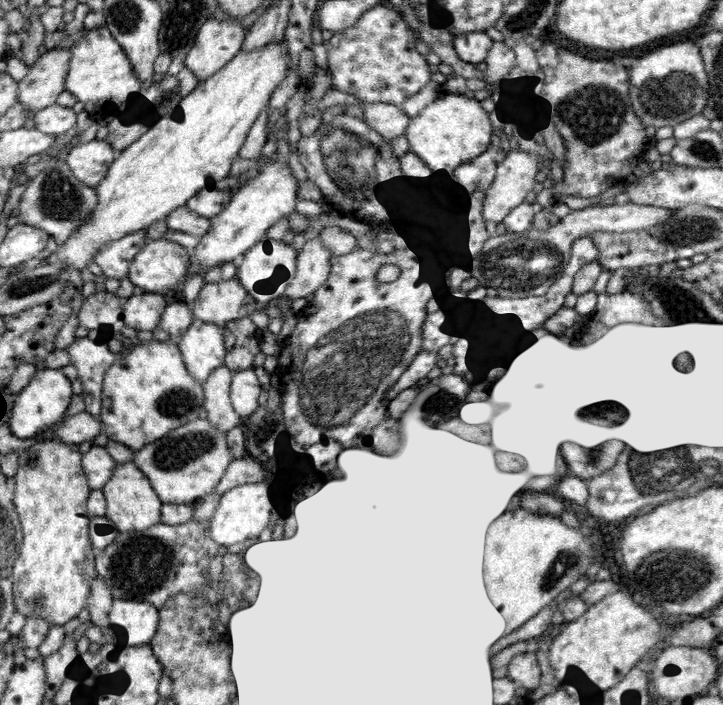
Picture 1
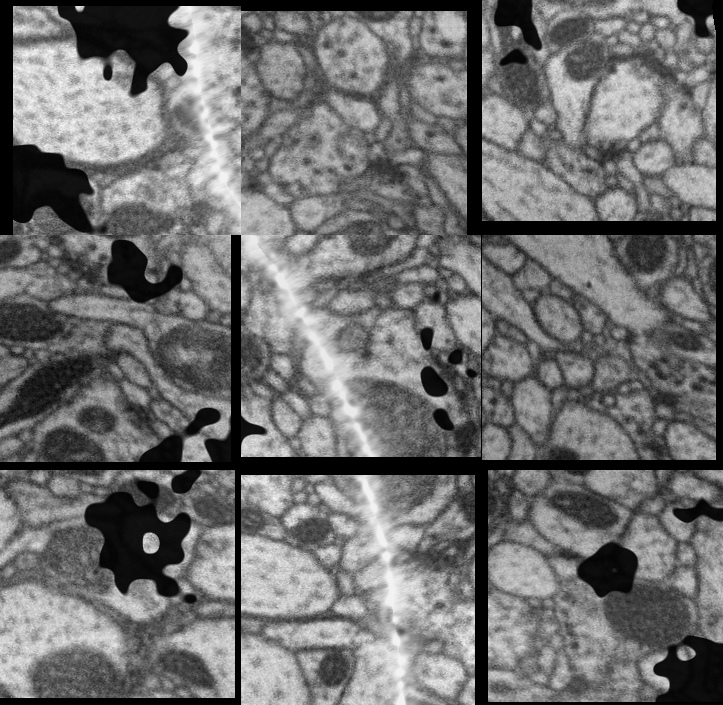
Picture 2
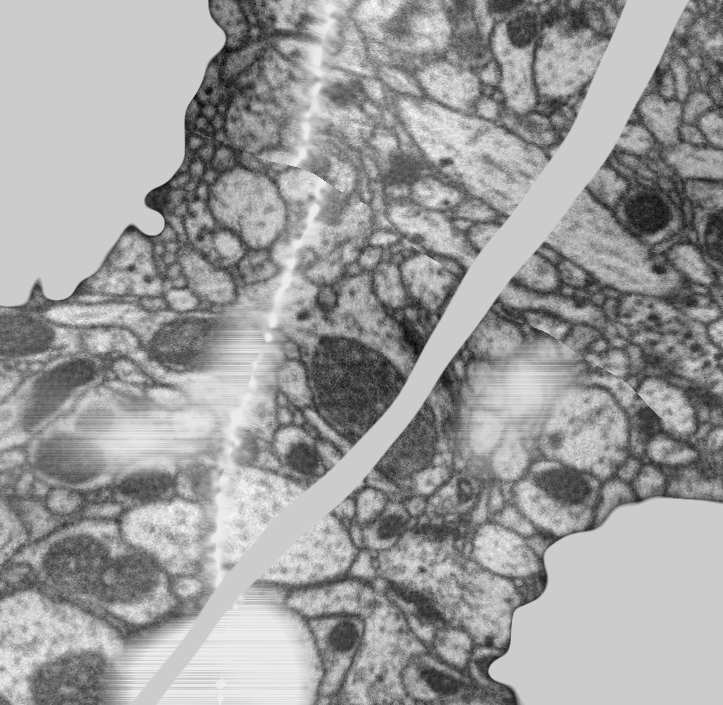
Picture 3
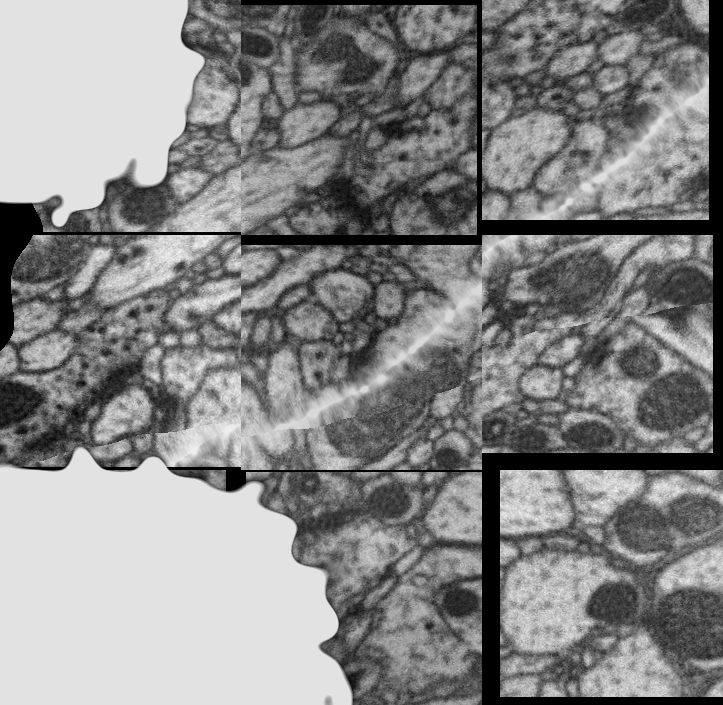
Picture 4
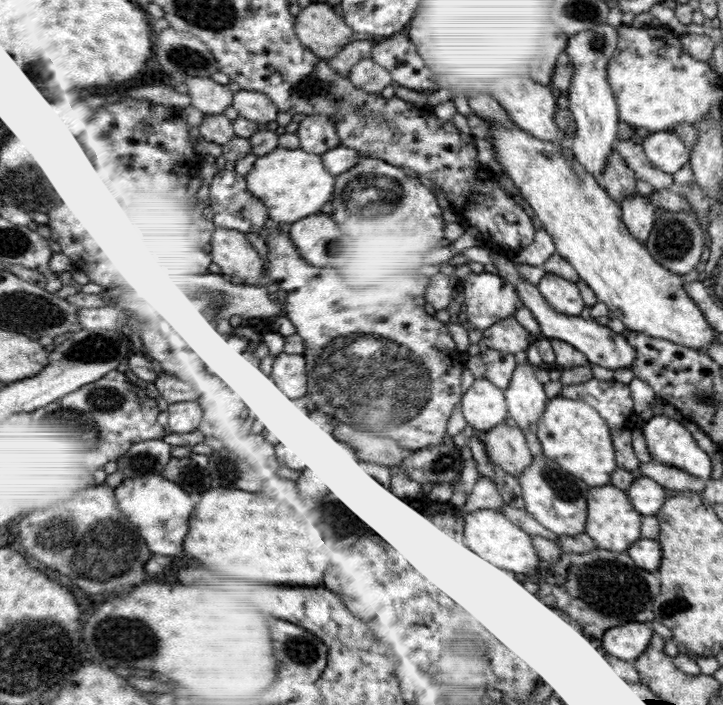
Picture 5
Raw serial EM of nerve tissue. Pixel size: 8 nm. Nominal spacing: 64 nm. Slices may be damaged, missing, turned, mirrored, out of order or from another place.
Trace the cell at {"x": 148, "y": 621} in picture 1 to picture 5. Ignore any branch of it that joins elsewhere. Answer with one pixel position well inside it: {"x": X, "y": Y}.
{"x": 627, "y": 643}

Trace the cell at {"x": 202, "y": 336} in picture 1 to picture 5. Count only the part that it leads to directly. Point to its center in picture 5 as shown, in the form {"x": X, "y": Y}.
{"x": 526, "y": 399}

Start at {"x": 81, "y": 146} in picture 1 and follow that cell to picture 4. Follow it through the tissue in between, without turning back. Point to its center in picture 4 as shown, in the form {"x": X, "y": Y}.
{"x": 187, "y": 183}

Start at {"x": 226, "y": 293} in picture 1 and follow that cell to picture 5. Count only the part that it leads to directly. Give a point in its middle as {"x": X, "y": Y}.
{"x": 509, "y": 335}

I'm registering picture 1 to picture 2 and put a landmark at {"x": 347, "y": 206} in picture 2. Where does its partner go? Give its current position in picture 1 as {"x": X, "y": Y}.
{"x": 352, "y": 113}

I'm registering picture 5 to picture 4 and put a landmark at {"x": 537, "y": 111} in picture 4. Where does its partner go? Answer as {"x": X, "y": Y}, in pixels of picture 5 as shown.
{"x": 277, "y": 149}

